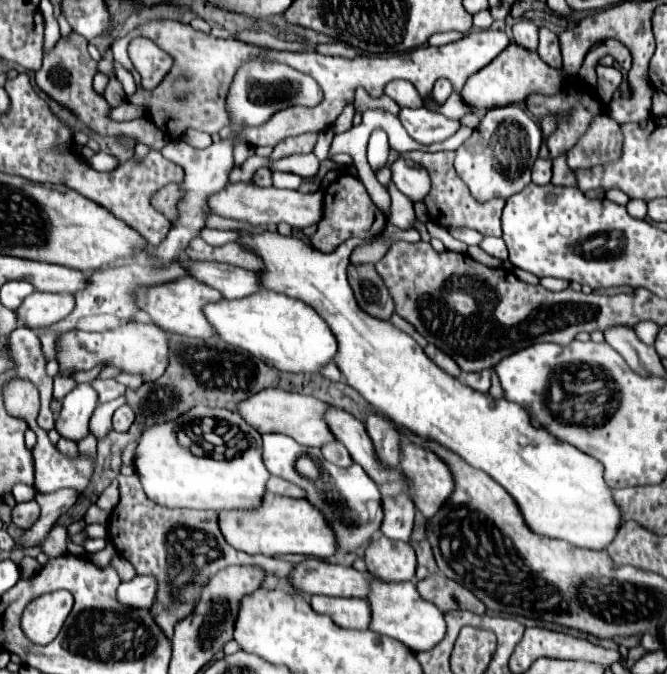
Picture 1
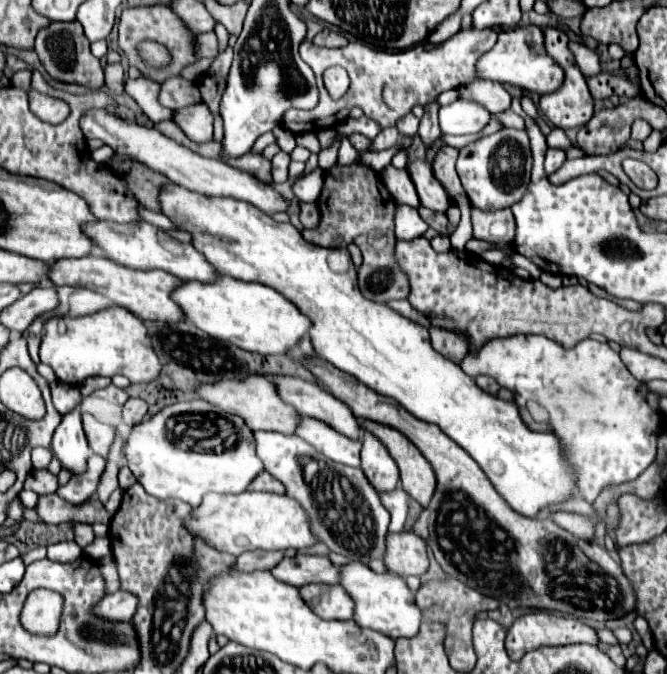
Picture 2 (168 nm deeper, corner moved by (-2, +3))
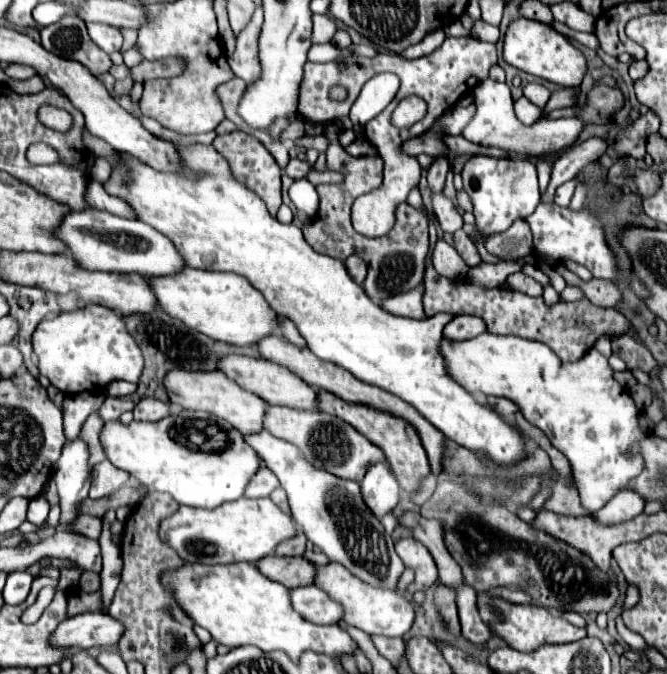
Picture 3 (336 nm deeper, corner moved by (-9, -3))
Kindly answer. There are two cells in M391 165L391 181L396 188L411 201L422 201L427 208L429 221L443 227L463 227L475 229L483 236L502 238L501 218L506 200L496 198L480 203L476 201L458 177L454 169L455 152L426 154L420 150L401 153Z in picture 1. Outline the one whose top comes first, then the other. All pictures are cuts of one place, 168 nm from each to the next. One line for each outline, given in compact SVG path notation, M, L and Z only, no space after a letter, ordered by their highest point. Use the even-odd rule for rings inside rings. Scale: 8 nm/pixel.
M420 150L401 153L400 158L416 161L428 170L431 178L431 189L427 197L424 198L425 208L427 208L429 221L443 227L463 227L475 229L483 236L494 236L502 238L503 229L501 218L506 204L506 200L496 198L491 201L480 203L476 201L464 184L464 181L458 177L454 169L455 152L439 152L436 154L426 154Z
M398 158L392 163L391 171L391 181L403 195L413 202L424 202L431 189L431 178L425 167L416 161Z

